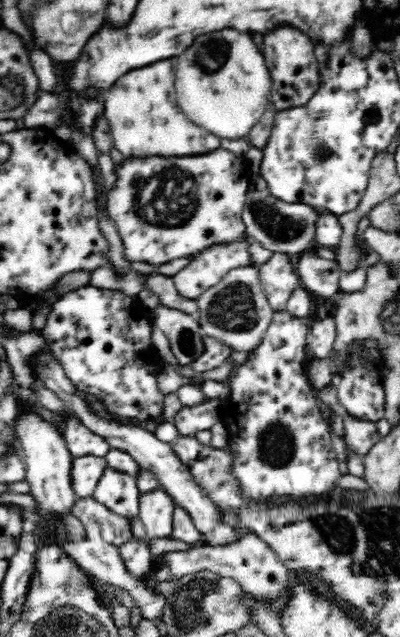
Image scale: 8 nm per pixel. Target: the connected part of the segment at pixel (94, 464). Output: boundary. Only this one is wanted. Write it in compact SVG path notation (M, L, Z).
M74 457L70 475L72 490L77 498L92 497L105 468L108 468L105 457Z

